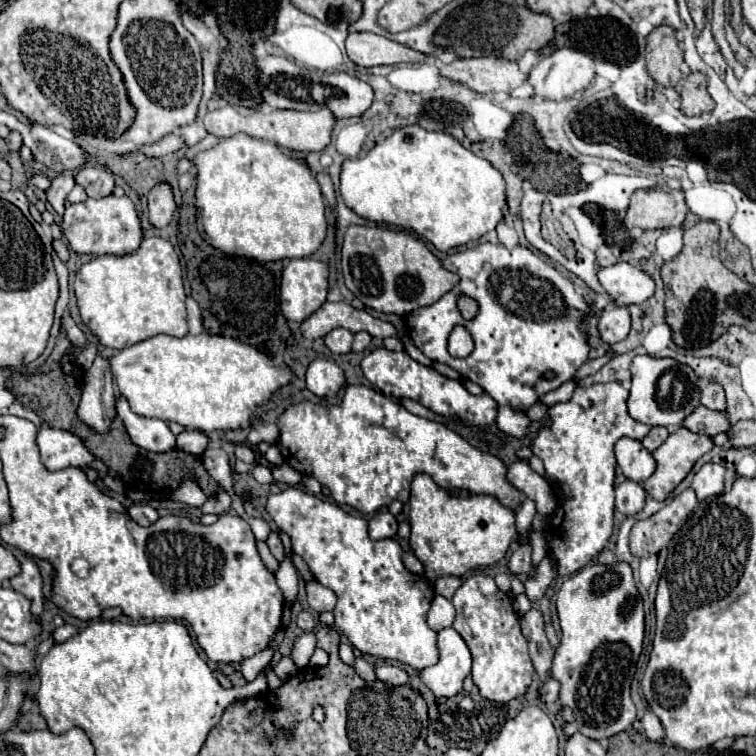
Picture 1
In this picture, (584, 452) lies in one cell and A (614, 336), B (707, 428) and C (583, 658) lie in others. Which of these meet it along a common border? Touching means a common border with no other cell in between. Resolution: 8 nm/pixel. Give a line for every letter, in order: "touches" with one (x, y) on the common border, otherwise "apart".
A: apart
B: apart
C: touches (578, 569)

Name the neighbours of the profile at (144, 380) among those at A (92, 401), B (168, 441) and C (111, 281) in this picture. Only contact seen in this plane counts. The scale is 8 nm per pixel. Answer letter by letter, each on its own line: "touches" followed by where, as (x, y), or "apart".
A: touches (113, 375)
B: touches (137, 413)
C: touches (151, 337)

